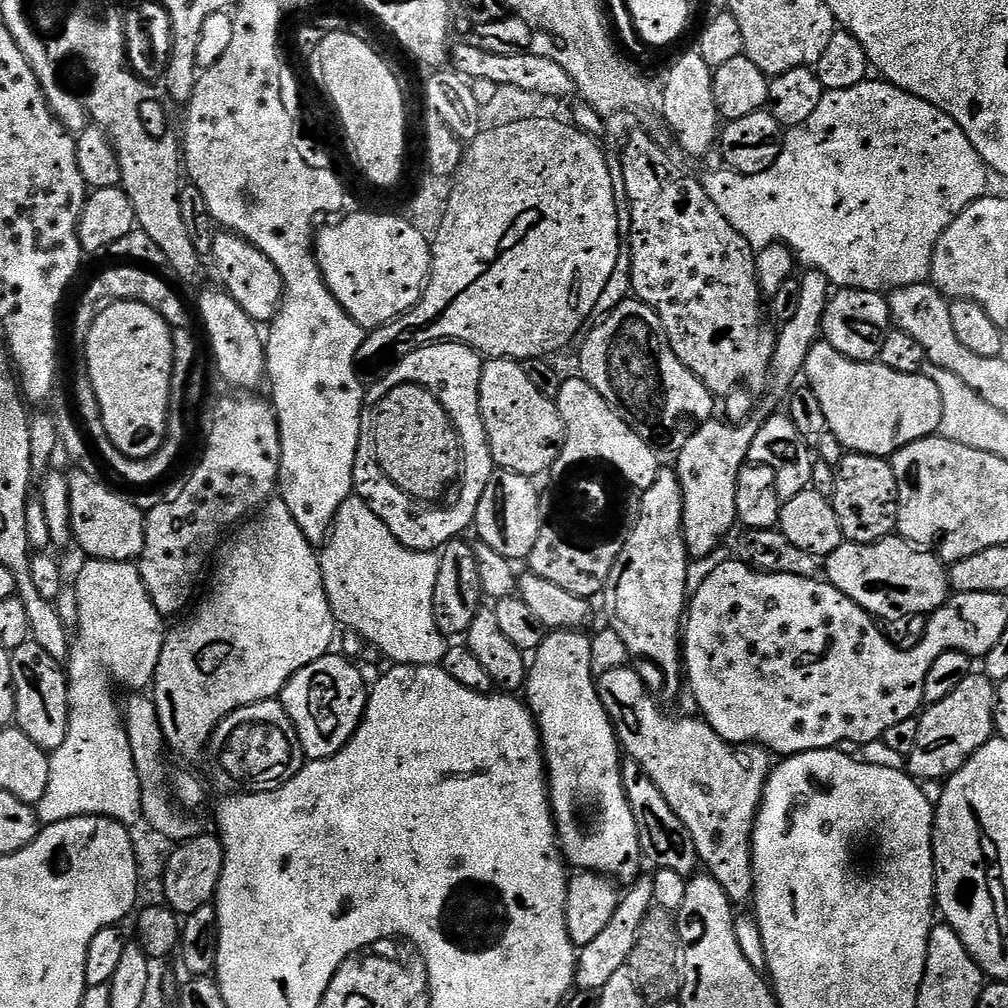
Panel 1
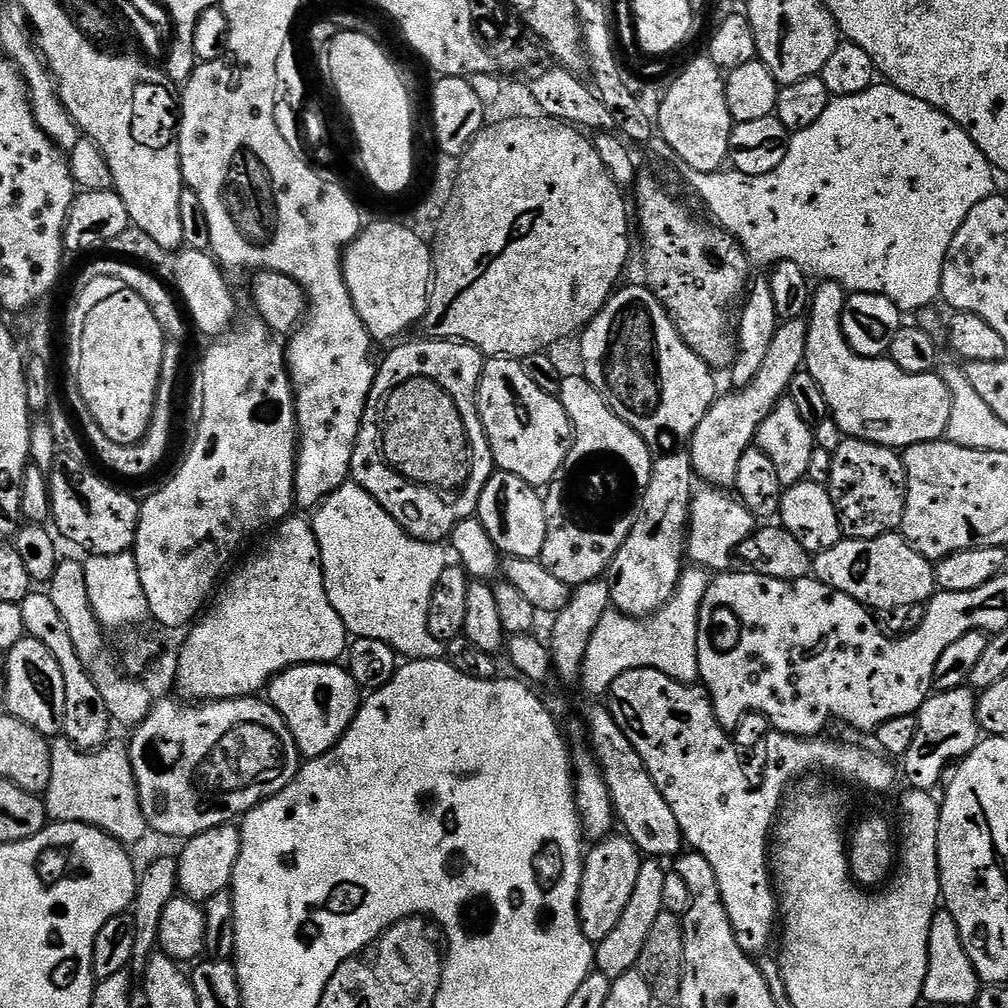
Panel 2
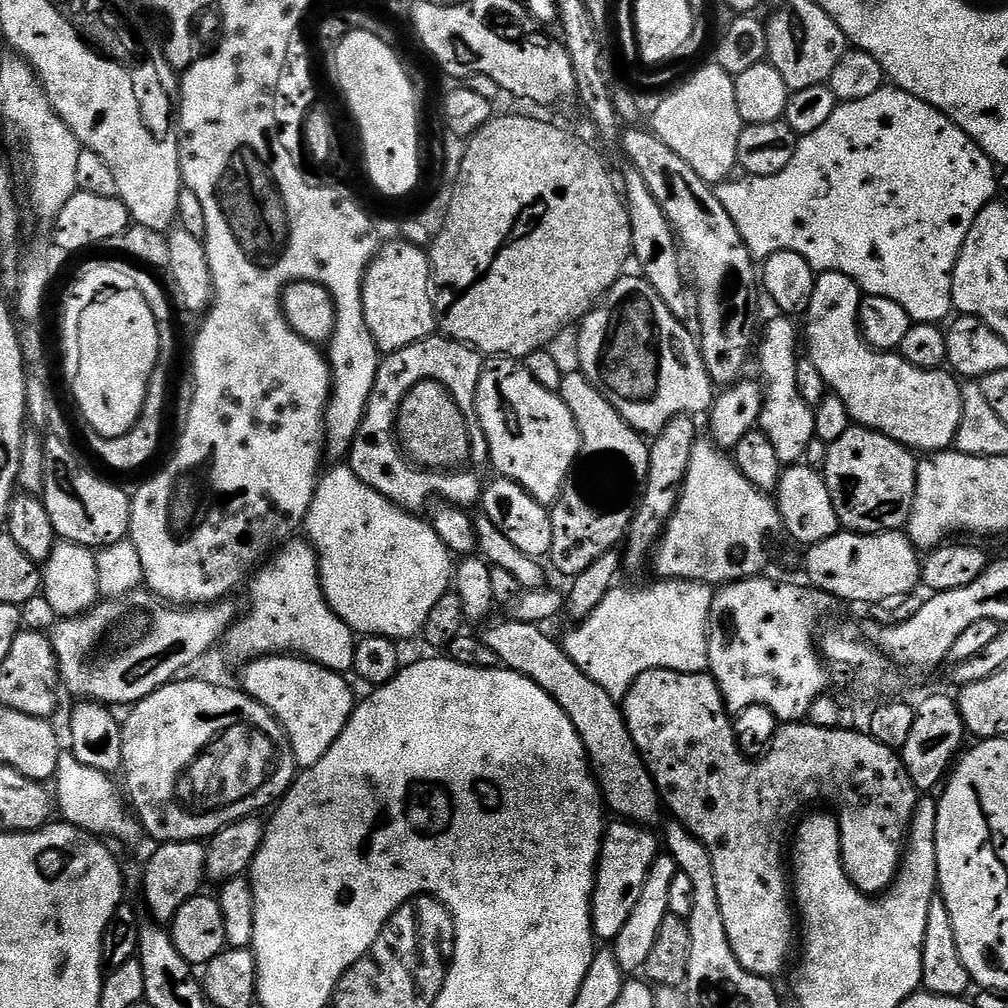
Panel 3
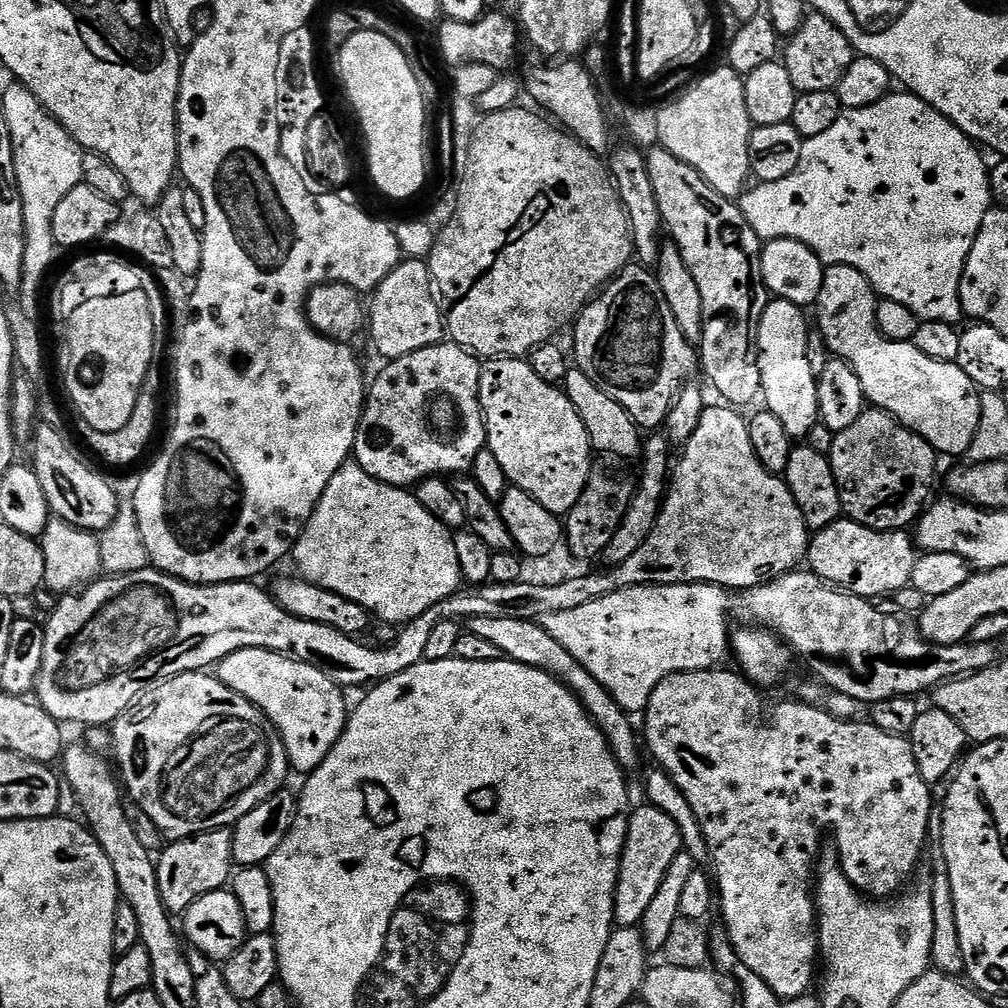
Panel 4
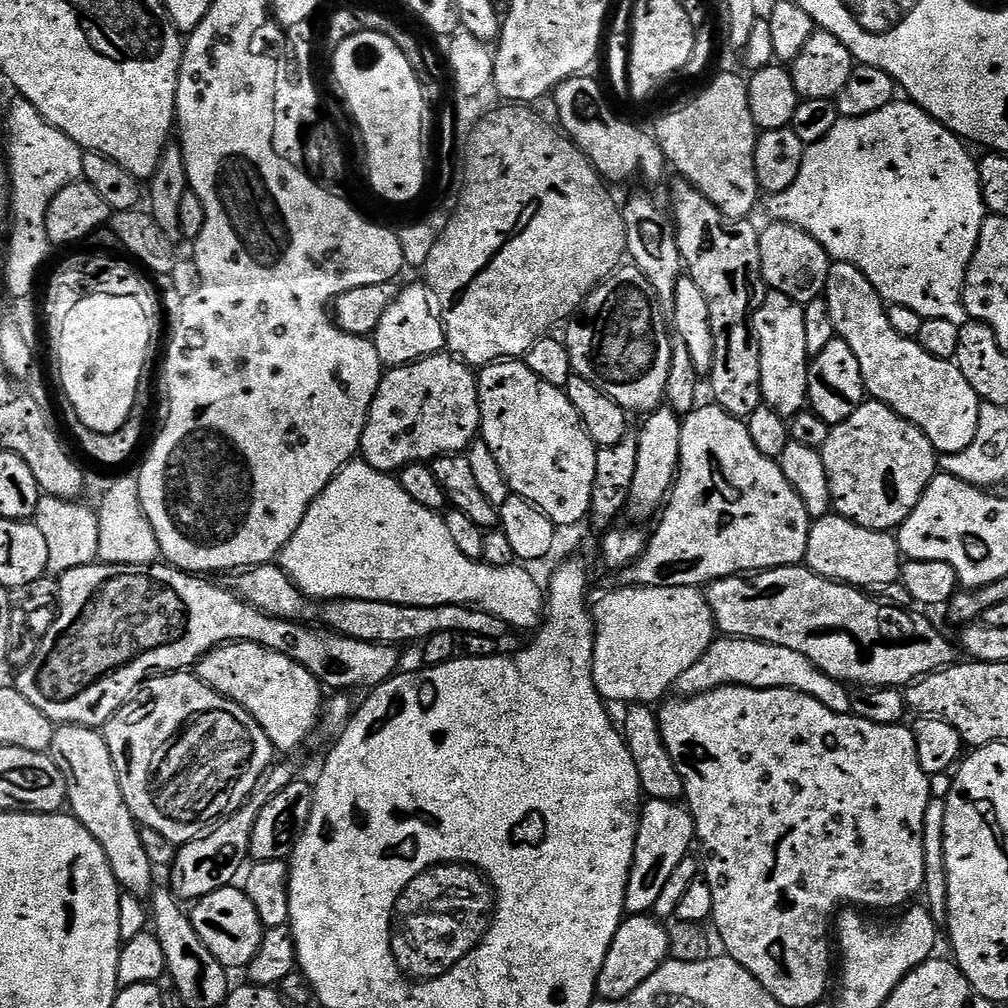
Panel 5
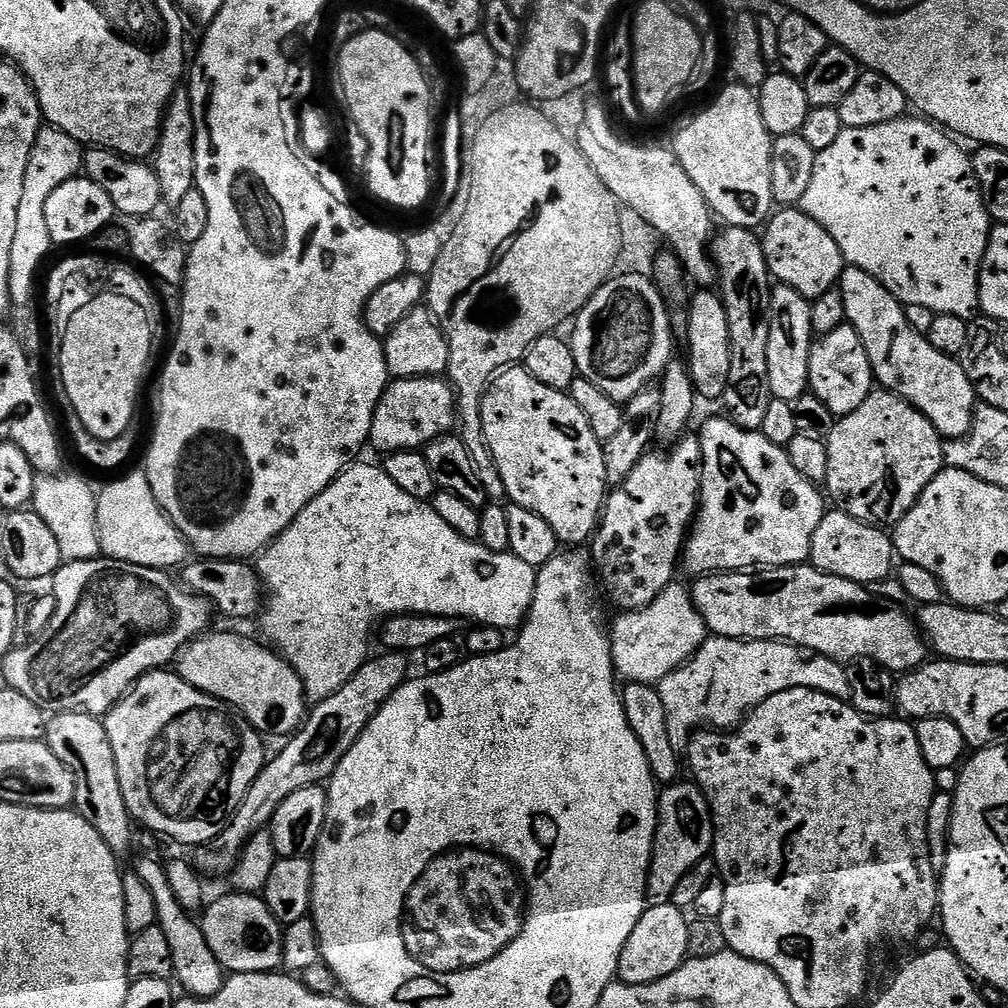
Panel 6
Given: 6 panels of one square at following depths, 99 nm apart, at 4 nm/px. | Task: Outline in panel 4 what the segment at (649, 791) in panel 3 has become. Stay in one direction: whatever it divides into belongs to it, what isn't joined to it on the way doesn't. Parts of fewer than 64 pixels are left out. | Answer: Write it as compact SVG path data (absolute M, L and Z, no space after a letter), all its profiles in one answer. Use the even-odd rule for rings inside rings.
M474 618L467 621L466 631L485 642L490 642L500 651L501 657L548 672L555 680L559 680L572 692L595 724L597 731L604 736L605 742L612 749L613 758L621 769L629 770L628 768L639 766L642 748L638 743L637 729L635 732L631 722L628 721L631 720L629 713L620 709L612 695L566 649L558 646L558 642L554 642L554 638L550 638L550 634L542 630L539 622L518 618Z

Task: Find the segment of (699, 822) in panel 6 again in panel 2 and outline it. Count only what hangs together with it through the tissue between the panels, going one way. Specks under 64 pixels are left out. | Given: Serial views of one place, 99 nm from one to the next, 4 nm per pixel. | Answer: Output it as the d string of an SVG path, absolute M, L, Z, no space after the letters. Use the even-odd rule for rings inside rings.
M609 835L607 838L593 843L587 849L582 870L582 886L578 894L578 914L582 934L593 946L600 944L618 926L626 905L630 903L630 894L638 886L638 870L642 863L642 853L635 842L627 835Z

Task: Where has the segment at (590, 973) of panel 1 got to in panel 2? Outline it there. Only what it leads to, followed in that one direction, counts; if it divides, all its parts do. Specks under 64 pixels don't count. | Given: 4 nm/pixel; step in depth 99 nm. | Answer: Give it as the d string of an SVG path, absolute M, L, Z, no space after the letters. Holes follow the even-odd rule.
M648 858L641 863L638 870L638 886L634 890L634 894L630 894L630 903L626 905L618 926L614 926L614 930L610 930L610 934L606 934L603 942L595 945L595 971L615 978L633 971L639 965L642 946L646 946L646 938L650 935L651 928L654 927L654 918L658 918L658 914L664 911L662 889L668 872L660 864L663 863L656 858Z

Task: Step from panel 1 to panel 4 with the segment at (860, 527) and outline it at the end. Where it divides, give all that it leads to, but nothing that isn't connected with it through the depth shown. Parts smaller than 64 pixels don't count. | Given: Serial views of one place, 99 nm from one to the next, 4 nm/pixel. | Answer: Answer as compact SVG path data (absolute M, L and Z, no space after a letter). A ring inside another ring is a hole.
M864 410L854 426L846 426L846 430L831 437L832 449L827 449L826 452L837 498L840 499L841 513L872 532L895 532L915 525L929 499L928 487L932 484L932 467L935 466L937 457L928 450L911 452L900 441L899 434L901 435L897 425L889 417L876 410Z

